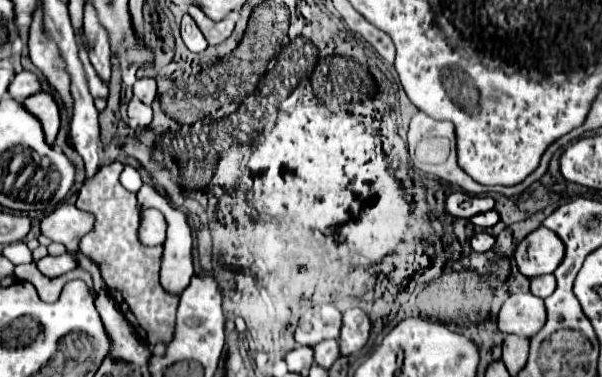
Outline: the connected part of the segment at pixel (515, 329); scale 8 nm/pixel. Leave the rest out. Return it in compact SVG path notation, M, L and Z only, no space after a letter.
M532 293L510 295L498 313L498 329L506 335L520 335L530 339L544 323L544 301Z

